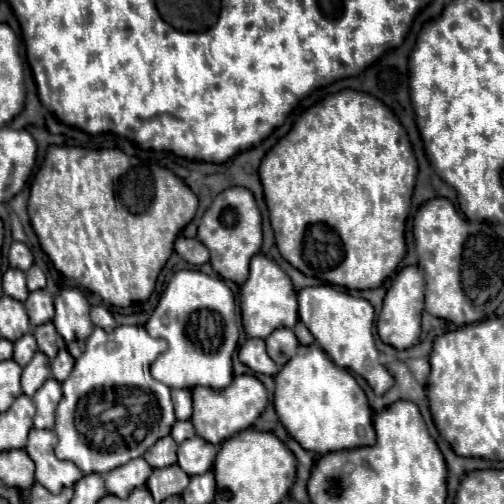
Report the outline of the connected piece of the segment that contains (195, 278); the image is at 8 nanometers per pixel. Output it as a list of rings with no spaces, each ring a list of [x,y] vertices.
[[[180,270],[168,282],[160,302],[146,322],[152,338],[164,338],[168,350],[152,364],[152,376],[170,388],[226,388],[232,382],[232,354],[238,346],[234,296],[230,288],[200,270]]]

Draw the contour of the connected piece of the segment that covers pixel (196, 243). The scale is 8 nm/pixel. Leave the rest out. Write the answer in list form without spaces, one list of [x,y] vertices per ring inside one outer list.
[[[178,236],[176,242],[174,242],[174,250],[178,252],[180,258],[184,258],[188,264],[192,266],[202,266],[210,260],[210,254],[208,250],[204,248],[204,244],[196,238],[184,238],[184,236]]]

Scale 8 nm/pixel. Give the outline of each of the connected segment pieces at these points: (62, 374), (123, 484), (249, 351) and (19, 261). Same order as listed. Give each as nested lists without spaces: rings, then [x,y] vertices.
[[[60,350],[58,356],[52,360],[52,376],[58,382],[64,382],[70,376],[72,368],[74,368],[74,358],[70,356],[68,350]]]
[[[144,458],[130,460],[128,464],[104,474],[106,490],[118,498],[126,498],[134,488],[144,486],[150,474],[152,474],[152,468]]]
[[[248,338],[244,342],[244,346],[240,346],[240,350],[238,350],[238,358],[242,364],[246,364],[256,374],[276,376],[276,372],[278,372],[278,366],[266,354],[264,340],[260,340],[260,338]]]
[[[14,242],[10,248],[10,254],[8,254],[8,262],[12,268],[20,268],[22,272],[26,272],[34,264],[34,258],[32,258],[30,250],[26,248],[26,244]]]

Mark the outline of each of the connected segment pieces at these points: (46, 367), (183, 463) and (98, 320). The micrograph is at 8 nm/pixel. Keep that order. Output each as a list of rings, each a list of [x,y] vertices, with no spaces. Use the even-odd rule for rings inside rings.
[[[36,352],[36,356],[22,372],[22,392],[26,396],[32,396],[48,378],[50,378],[50,360],[42,352]]]
[[[194,436],[180,444],[178,464],[180,468],[184,468],[184,472],[188,472],[188,476],[198,476],[212,468],[216,452],[218,452],[218,446],[208,444],[200,436]]]
[[[94,306],[90,310],[90,316],[92,316],[92,322],[100,328],[104,328],[106,332],[112,332],[112,328],[116,328],[116,322],[112,318],[112,314],[106,310],[106,306]]]

